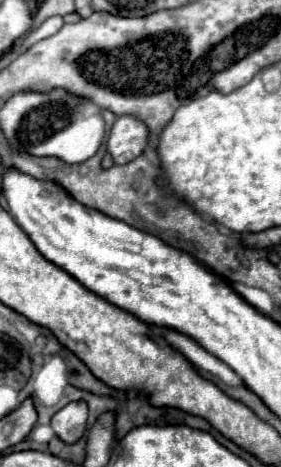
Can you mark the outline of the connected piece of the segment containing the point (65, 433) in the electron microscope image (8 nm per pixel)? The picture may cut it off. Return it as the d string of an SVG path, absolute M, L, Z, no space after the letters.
M85 401L69 403L59 413L53 415L51 427L67 445L75 443L77 439L83 437L87 427L87 403Z

